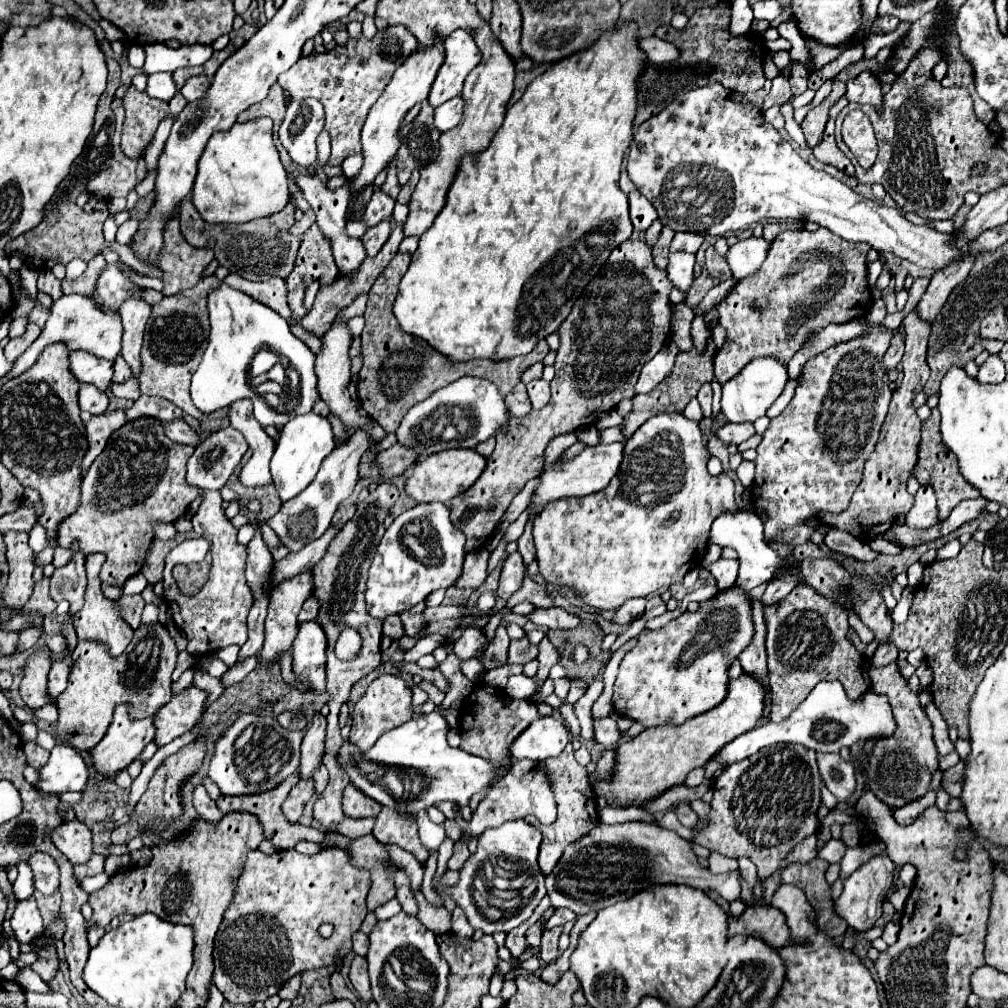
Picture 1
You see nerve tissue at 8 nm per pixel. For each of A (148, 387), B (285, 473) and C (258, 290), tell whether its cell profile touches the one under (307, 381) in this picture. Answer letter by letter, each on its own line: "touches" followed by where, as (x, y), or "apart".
A: touches (202, 356)
B: touches (294, 417)
C: touches (258, 301)

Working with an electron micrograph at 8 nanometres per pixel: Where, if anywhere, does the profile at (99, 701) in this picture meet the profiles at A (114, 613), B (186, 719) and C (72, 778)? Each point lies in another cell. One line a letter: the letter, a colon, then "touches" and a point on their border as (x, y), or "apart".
A: touches (107, 644)
B: touches (164, 704)
C: touches (73, 746)

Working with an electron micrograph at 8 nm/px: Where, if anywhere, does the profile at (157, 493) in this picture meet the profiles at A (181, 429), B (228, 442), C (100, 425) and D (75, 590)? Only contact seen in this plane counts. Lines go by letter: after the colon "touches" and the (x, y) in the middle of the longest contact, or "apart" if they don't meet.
A: touches (174, 440)
B: touches (186, 472)
C: touches (105, 447)
D: touches (79, 546)

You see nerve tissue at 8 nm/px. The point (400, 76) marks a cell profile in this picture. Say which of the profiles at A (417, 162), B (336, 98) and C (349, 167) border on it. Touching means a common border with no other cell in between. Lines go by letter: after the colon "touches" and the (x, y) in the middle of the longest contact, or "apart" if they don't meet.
A: touches (398, 139)
B: touches (380, 94)
C: touches (361, 165)

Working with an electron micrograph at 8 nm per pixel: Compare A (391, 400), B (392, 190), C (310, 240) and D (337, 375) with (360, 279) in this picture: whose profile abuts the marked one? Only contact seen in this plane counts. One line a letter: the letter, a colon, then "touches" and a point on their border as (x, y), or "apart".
A: touches (380, 272)
B: apart
C: touches (331, 283)
D: touches (326, 330)

